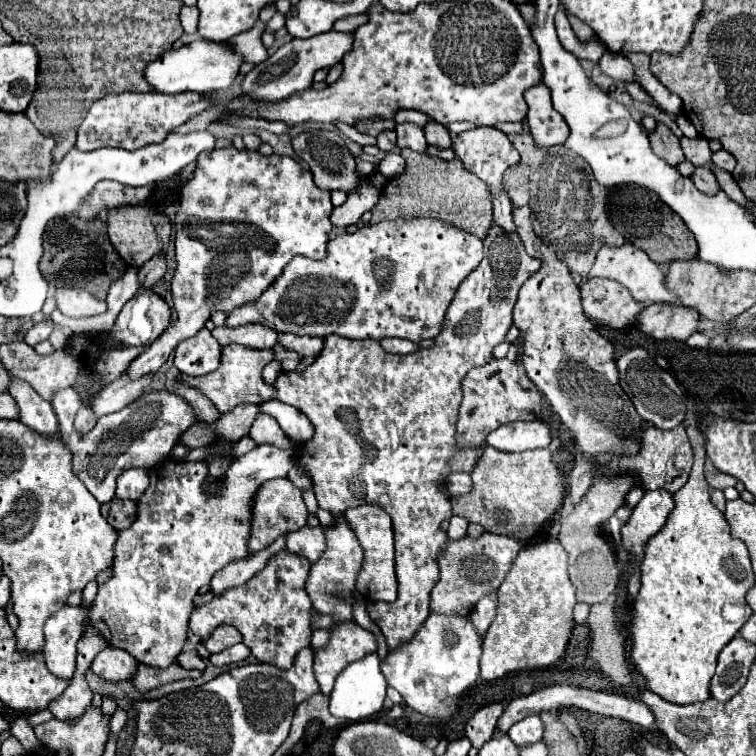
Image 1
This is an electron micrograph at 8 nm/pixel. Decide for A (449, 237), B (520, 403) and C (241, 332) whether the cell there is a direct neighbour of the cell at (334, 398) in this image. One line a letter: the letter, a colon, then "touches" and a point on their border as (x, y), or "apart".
A: touches (458, 287)
B: touches (458, 408)
C: touches (246, 347)

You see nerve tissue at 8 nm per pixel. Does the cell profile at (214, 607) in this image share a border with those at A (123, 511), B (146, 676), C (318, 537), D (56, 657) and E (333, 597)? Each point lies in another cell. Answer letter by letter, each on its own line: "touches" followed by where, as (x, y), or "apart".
A: apart
B: apart
C: touches (299, 555)
D: touches (189, 616)
E: touches (306, 591)

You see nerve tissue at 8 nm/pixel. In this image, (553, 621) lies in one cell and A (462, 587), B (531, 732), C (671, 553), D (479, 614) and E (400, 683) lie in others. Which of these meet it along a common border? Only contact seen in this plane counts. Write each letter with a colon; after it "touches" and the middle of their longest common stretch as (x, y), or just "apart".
A: touches (510, 567)
B: apart
C: apart
D: touches (495, 614)
E: touches (479, 658)

